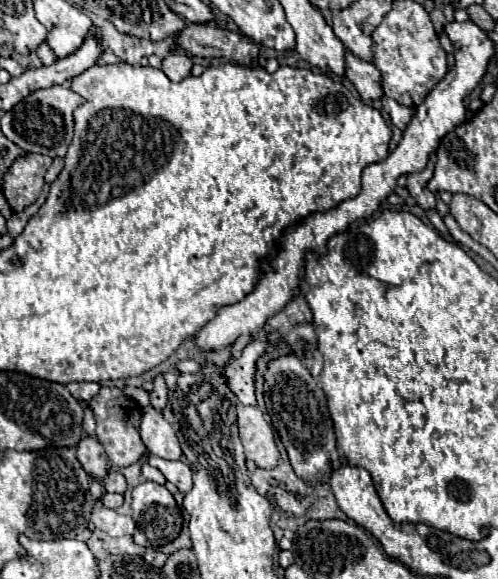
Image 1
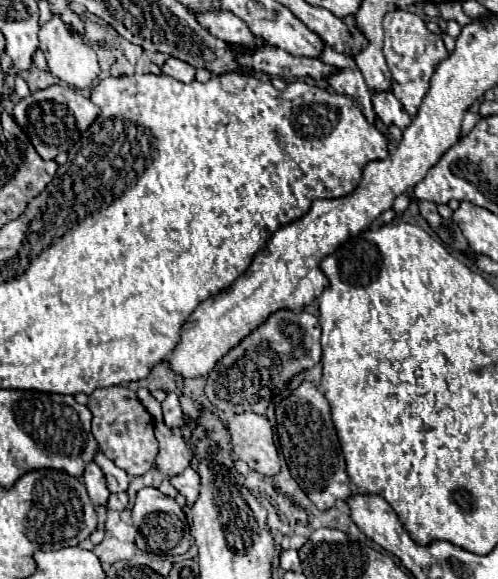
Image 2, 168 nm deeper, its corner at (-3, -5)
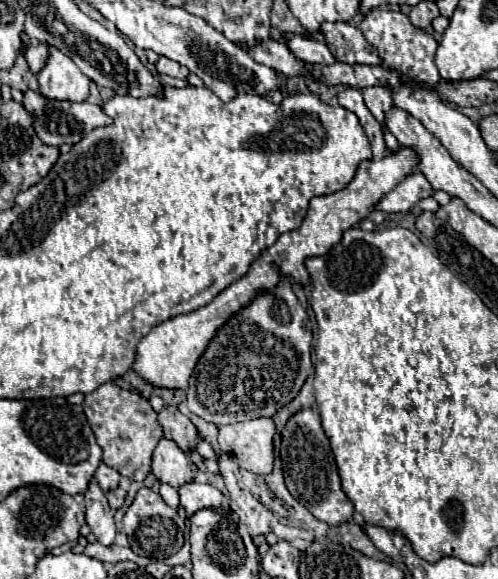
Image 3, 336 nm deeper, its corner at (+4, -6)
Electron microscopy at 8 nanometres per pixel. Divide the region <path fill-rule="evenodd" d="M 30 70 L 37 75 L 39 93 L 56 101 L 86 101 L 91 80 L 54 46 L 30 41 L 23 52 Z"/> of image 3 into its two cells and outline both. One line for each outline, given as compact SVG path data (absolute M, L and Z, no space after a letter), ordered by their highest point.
M30 41L25 47L23 56L26 58L32 73L38 76L38 73L42 71L46 62L48 62L49 45L46 42Z
M49 46L48 62L38 73L39 93L56 101L86 101L91 80L78 66L54 46Z

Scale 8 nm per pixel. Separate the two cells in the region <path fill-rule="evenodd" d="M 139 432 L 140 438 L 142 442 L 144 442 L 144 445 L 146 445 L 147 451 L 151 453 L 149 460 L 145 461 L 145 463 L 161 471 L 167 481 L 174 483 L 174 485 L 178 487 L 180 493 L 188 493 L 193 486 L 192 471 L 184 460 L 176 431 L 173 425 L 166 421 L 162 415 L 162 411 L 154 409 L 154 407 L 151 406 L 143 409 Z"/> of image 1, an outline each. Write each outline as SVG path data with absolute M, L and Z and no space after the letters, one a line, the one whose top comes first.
M143 409L139 432L151 455L169 461L184 459L176 431L159 409Z
M150 454L149 460L145 463L161 471L167 481L178 487L180 493L185 494L192 489L192 471L184 459L169 461Z

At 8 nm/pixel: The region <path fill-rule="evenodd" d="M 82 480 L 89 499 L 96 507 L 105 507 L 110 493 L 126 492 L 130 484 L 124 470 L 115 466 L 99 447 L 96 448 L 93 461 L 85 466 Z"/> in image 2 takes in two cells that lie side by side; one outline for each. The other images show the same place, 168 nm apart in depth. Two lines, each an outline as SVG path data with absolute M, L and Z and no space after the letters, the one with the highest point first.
M96 448L96 452L93 457L93 461L100 466L103 474L105 474L107 489L109 489L110 493L118 493L118 492L126 492L129 488L129 476L115 466L105 453L101 451L101 448Z
M95 461L88 462L84 468L82 480L89 493L89 499L96 507L105 507L109 499L109 489L107 489L105 474Z

